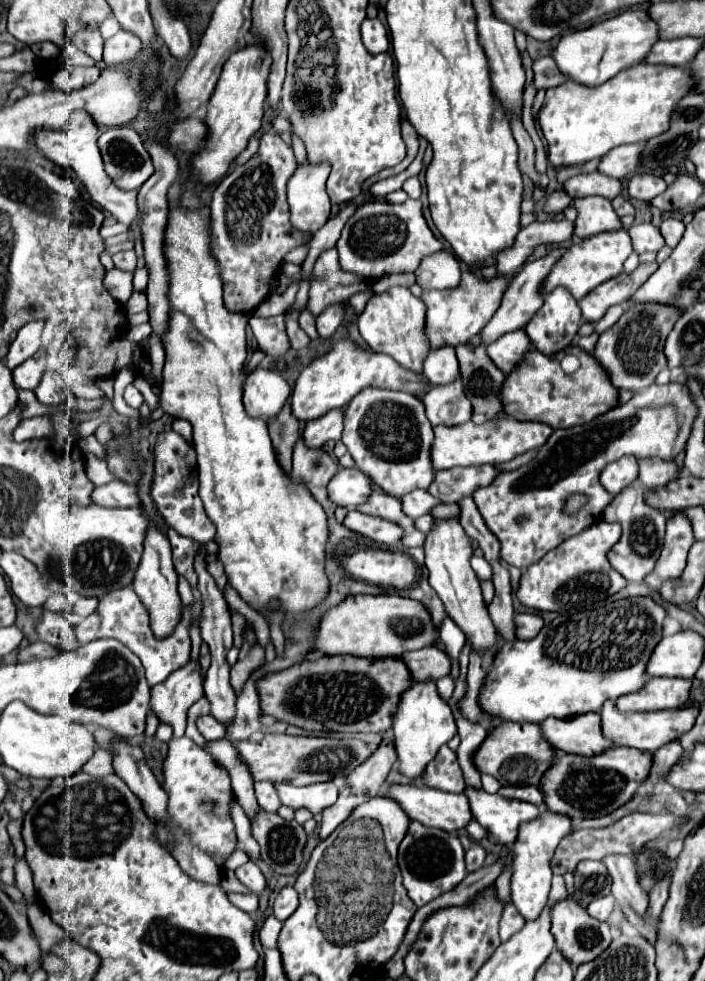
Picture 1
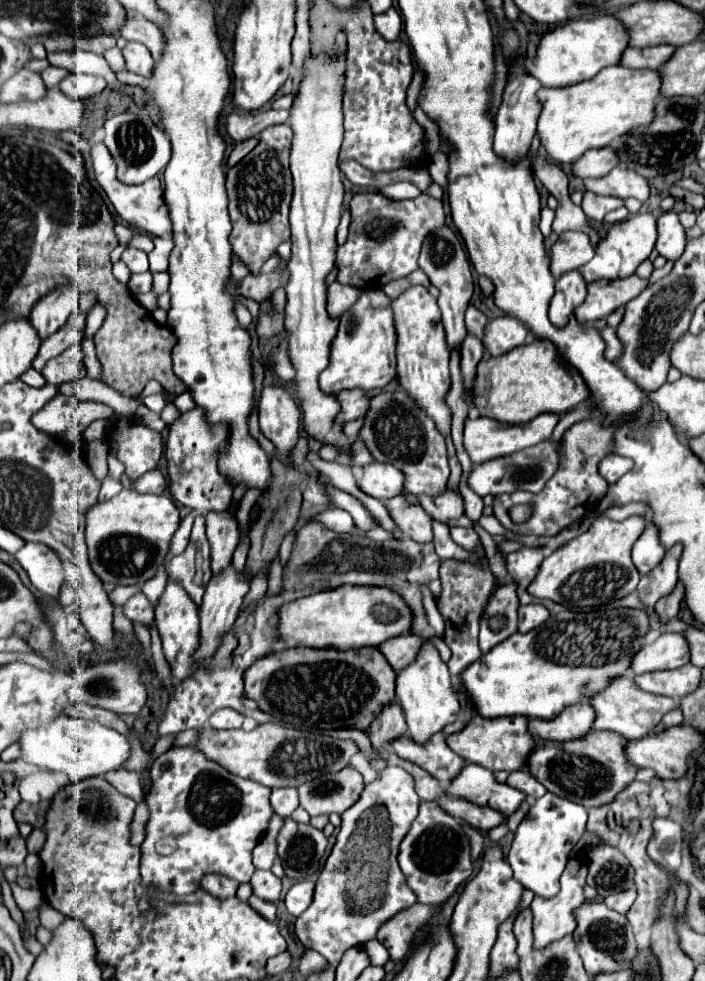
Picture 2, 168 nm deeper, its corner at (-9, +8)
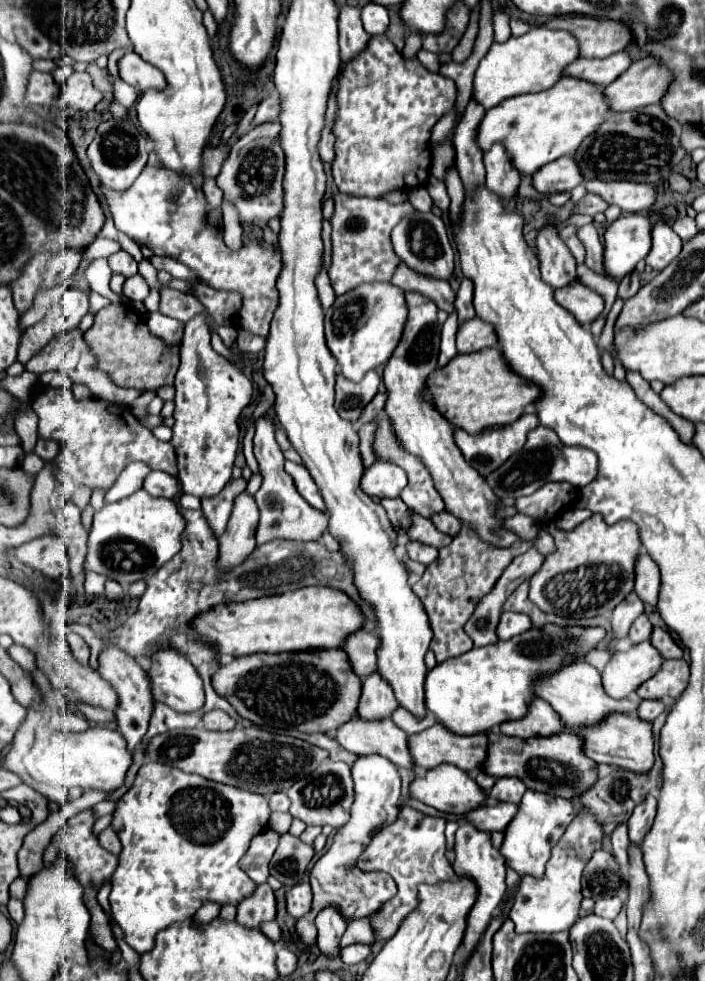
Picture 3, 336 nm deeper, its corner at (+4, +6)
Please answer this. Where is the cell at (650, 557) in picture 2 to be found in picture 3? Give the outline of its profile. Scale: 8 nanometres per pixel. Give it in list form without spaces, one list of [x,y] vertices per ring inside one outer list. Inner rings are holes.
[[[642,550],[636,558],[636,580],[634,580],[634,590],[644,598],[646,604],[656,606],[658,600],[658,590],[660,590],[660,570],[656,562]]]

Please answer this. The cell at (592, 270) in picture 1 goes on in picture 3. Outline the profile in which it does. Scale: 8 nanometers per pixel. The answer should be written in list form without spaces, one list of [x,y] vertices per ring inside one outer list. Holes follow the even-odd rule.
[[[628,212],[612,222],[604,234],[604,272],[624,278],[650,252],[650,218]]]

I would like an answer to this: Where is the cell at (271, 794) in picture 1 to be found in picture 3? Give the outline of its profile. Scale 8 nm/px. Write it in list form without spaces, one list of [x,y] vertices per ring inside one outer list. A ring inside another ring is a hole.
[[[282,792],[272,794],[268,800],[270,800],[270,810],[274,810],[274,812],[288,812],[288,808],[290,808],[288,796]]]

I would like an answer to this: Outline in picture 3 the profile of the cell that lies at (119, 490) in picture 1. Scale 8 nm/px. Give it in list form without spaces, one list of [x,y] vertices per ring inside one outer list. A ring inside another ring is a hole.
[[[152,470],[146,480],[144,480],[144,490],[152,496],[162,496],[162,498],[174,498],[180,490],[178,480],[166,472]]]

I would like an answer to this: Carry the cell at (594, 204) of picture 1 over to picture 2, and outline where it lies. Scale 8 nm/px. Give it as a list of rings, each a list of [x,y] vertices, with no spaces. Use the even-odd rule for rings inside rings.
[[[585,192],[585,198],[583,198],[581,206],[583,206],[583,212],[591,220],[601,222],[607,212],[621,208],[623,200],[621,198],[613,198],[613,196],[599,196],[599,194],[593,194],[593,192]]]

